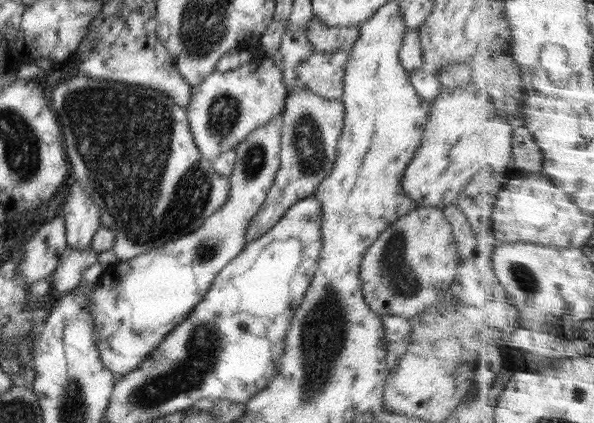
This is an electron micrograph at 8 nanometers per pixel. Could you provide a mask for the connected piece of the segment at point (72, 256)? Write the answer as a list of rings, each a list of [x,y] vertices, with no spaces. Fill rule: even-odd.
[[[67,247],[64,253],[61,253],[59,258],[59,264],[55,268],[55,272],[50,275],[50,290],[53,292],[59,292],[59,294],[69,294],[84,283],[83,274],[92,264],[98,261],[98,253],[96,253],[92,247],[86,249],[74,249]]]

